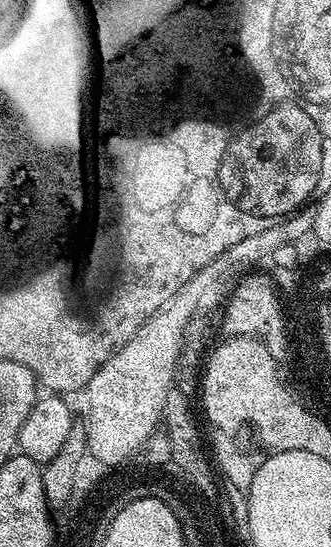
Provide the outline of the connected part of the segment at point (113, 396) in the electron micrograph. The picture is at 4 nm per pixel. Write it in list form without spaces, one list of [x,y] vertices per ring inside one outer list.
[[[279,222],[228,248],[218,260],[211,261],[206,268],[197,271],[165,307],[159,309],[114,356],[103,362],[96,377],[87,385],[88,455],[94,461],[104,464],[108,460],[121,460],[121,456],[129,456],[133,448],[141,445],[141,441],[145,440],[145,432],[153,428],[153,414],[157,414],[162,396],[165,396],[173,359],[179,350],[181,331],[190,327],[192,320],[189,319],[196,314],[197,308],[205,308],[216,300],[224,301],[243,274],[256,269],[253,268],[256,264],[268,261],[285,243],[288,243],[285,225]]]

